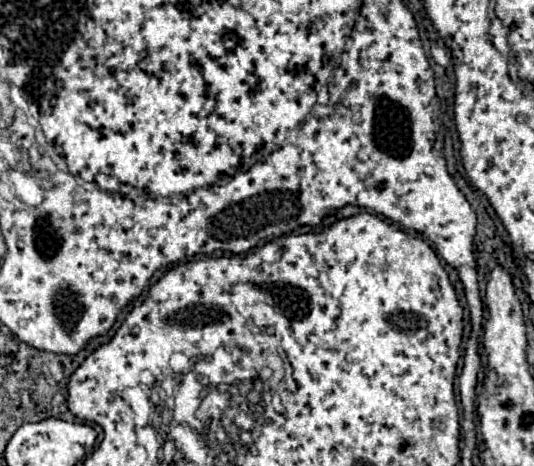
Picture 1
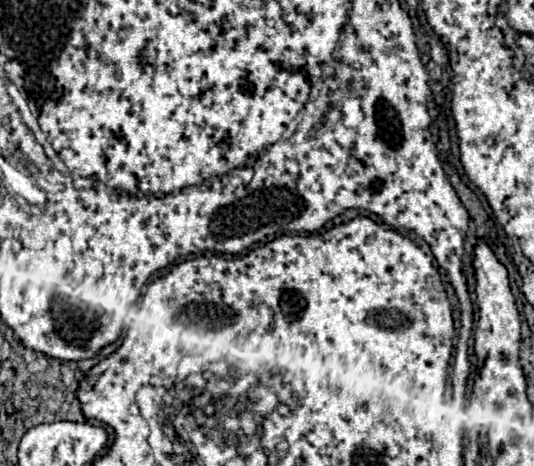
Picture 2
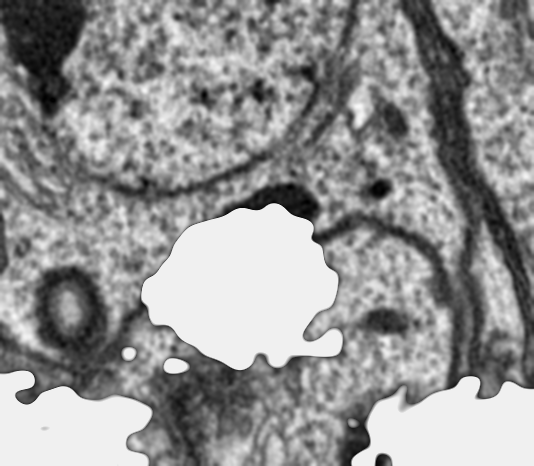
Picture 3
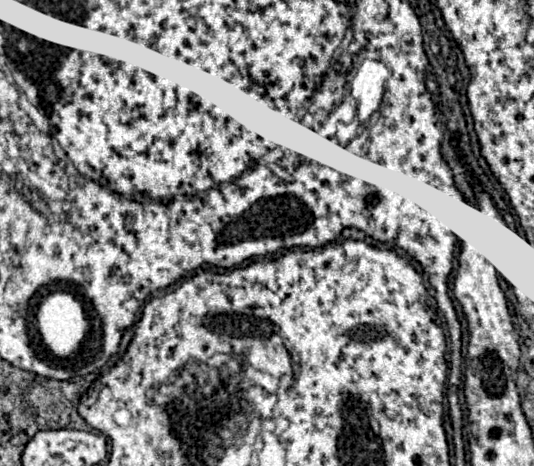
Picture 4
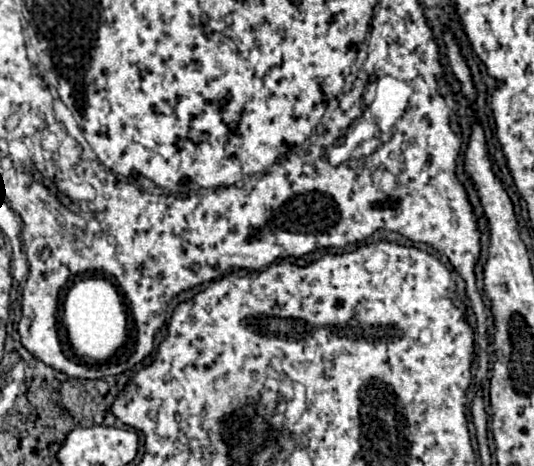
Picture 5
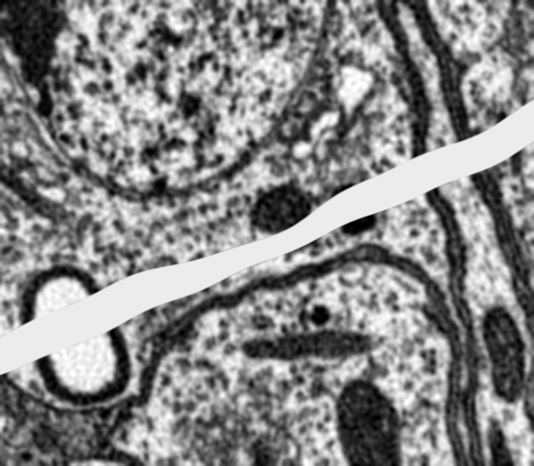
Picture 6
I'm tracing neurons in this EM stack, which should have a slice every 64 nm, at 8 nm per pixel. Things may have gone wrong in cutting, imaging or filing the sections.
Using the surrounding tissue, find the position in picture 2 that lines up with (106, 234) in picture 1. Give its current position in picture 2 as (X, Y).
(101, 232)

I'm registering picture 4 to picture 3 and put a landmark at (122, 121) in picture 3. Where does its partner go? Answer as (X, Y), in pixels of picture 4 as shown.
(118, 128)

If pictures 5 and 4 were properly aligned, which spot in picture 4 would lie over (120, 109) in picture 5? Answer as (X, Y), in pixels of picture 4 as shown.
(93, 109)

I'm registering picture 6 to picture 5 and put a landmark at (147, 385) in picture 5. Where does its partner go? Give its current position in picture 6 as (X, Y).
(136, 415)

